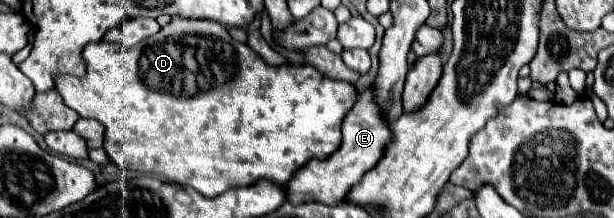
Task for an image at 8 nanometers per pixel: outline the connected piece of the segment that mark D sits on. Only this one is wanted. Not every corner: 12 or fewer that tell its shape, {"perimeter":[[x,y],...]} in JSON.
{"perimeter":[[172,18],[54,88],[206,198],[342,144],[352,84]]}

